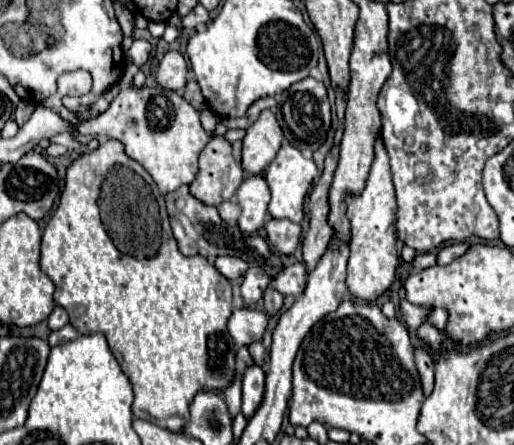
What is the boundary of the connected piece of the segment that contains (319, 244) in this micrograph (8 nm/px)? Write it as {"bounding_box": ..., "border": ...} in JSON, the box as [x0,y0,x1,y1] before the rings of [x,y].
{"bounding_box":[302,147,340,271],"border":[[[340,147],[330,149],[326,163],[324,163],[322,177],[310,193],[310,203],[308,203],[310,205],[310,227],[308,227],[308,233],[306,233],[304,243],[302,243],[304,263],[306,263],[308,271],[312,271],[316,267],[316,263],[324,255],[324,251],[326,251],[332,235],[334,235],[334,229],[328,223],[328,211],[330,211],[328,191],[332,185],[332,175],[334,175],[336,165],[338,165],[338,149]]]}

